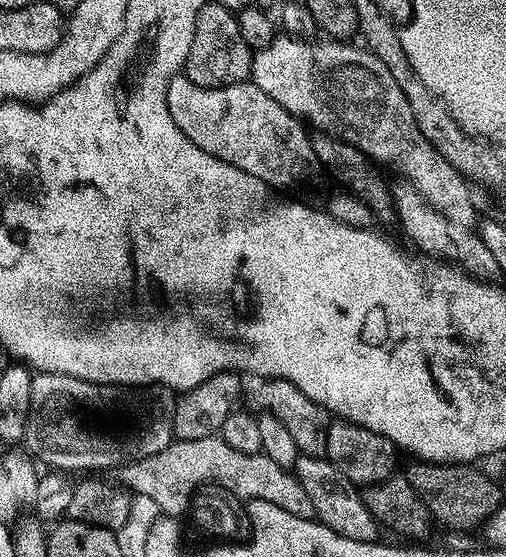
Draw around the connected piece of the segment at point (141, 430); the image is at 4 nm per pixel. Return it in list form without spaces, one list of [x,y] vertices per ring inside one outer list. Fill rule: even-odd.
[[[42,371],[34,374],[31,383],[31,413],[24,442],[42,464],[50,463],[49,467],[58,472],[105,473],[108,467],[116,469],[123,463],[133,463],[167,449],[175,439],[174,404],[174,396],[165,389],[122,389],[117,385],[79,381],[79,377]]]

